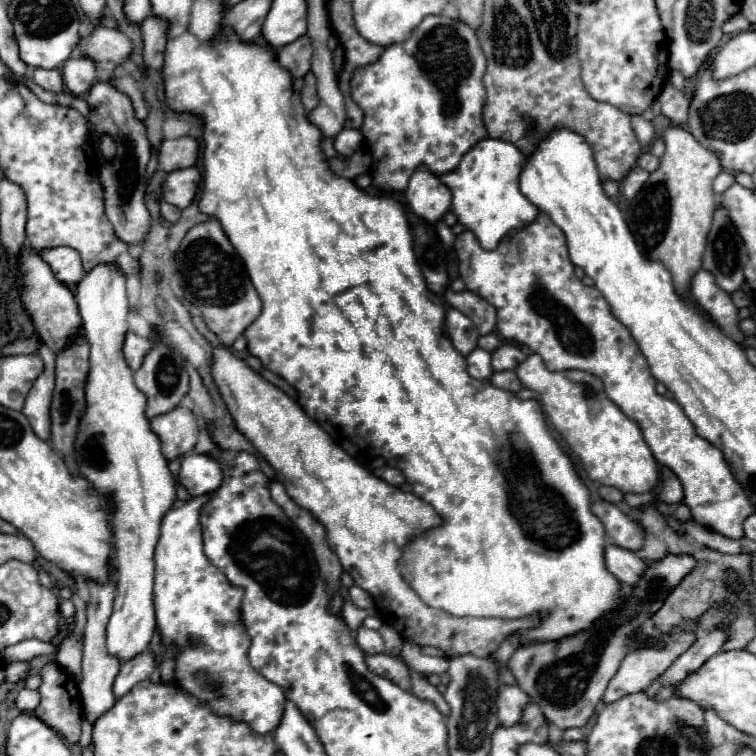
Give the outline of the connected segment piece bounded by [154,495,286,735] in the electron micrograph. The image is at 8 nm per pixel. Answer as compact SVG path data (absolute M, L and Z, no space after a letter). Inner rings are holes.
M208 495L194 497L184 503L182 509L170 509L162 521L162 535L156 545L154 561L156 561L156 581L154 581L154 603L156 603L156 623L160 627L162 639L166 645L172 641L182 647L176 661L176 683L186 691L198 697L202 703L208 703L214 713L228 715L236 721L248 723L256 733L264 735L276 729L282 719L284 691L262 677L256 669L250 667L246 651L250 647L250 637L240 623L240 601L242 589L228 583L224 573L214 567L202 551L202 529L198 521L198 513L202 505L208 501Z

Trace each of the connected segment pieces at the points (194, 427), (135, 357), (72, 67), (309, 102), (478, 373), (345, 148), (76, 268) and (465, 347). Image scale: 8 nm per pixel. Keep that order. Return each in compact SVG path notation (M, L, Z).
M174 407L172 411L152 419L152 429L162 441L162 453L168 461L188 455L198 441L198 421L192 411Z
M128 331L126 341L124 341L124 359L126 359L128 367L136 371L144 359L144 355L150 351L150 347L152 347L152 343L148 339L138 337L136 333Z
M70 57L62 69L62 77L64 77L66 91L76 97L82 97L94 85L96 69L94 63L86 57Z
M308 73L304 77L304 87L302 87L302 103L306 107L306 111L312 111L312 107L316 107L316 103L320 103L318 95L316 95L316 77L312 73Z
M476 347L468 357L466 357L468 373L474 379L488 379L492 375L492 365L490 365L490 351L484 351Z
M342 129L334 139L334 147L342 157L348 157L362 145L362 139L360 129Z
M48 247L38 251L38 255L50 265L52 273L60 283L78 283L84 275L80 255L70 247Z
M448 309L446 333L448 333L452 345L456 347L456 351L460 351L462 355L468 355L476 347L476 341L480 337L476 325L458 309Z

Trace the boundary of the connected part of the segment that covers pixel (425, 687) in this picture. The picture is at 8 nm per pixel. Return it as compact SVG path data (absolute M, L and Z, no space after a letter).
M410 669L410 679L412 679L412 693L416 697L432 701L442 715L448 715L448 703L444 701L442 693L432 683L428 683L428 679L424 675L420 675L420 673L416 673L416 671Z

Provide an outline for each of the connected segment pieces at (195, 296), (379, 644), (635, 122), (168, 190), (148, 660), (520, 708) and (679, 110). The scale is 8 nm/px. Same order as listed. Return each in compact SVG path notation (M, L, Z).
M210 219L206 223L194 225L182 239L176 261L184 279L186 299L202 311L208 329L220 337L222 345L230 347L234 339L242 335L246 327L260 315L262 301L252 287L252 281L248 279L242 259L230 245L220 223Z
M358 627L358 631L356 631L356 643L358 643L358 647L360 647L364 653L368 653L368 655L372 655L372 653L382 653L382 651L384 651L384 641L382 641L380 633L374 631L374 629Z
M642 115L632 117L632 129L634 129L634 133L636 133L642 147L646 147L646 145L650 145L654 141L654 127Z
M196 167L172 171L166 175L166 181L162 187L162 199L184 209L192 203L198 183L200 183L200 171Z
M150 651L140 653L140 655L132 657L130 661L124 661L120 665L120 673L114 679L114 687L112 687L114 695L118 699L124 697L136 683L148 679L152 669L154 669L154 655Z
M510 685L500 687L498 701L496 701L500 725L502 727L516 725L520 721L522 713L524 713L524 707L528 703L530 703L530 697L524 695L524 691L520 687L510 687Z
M666 81L662 93L658 95L658 101L662 105L662 115L666 115L674 125L682 125L686 121L690 99L682 89L674 87L672 81Z

